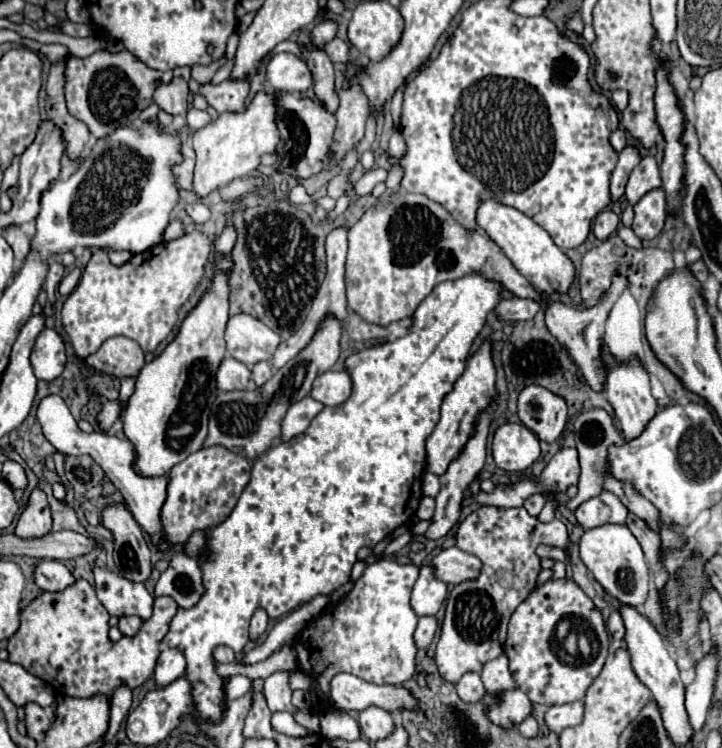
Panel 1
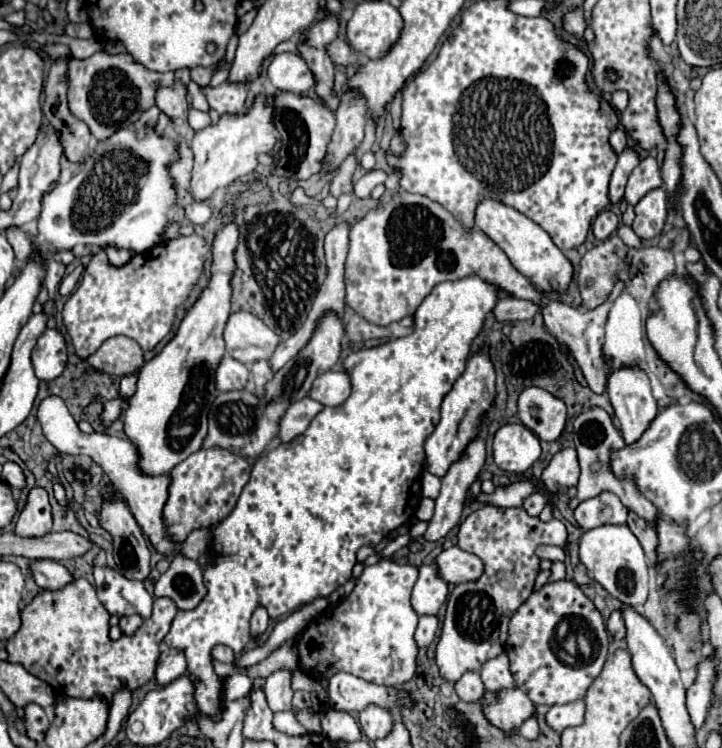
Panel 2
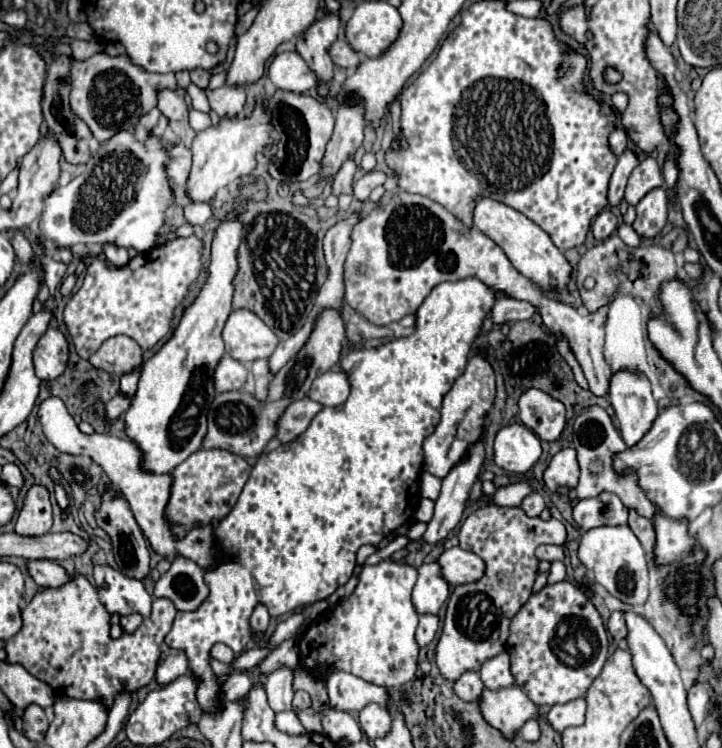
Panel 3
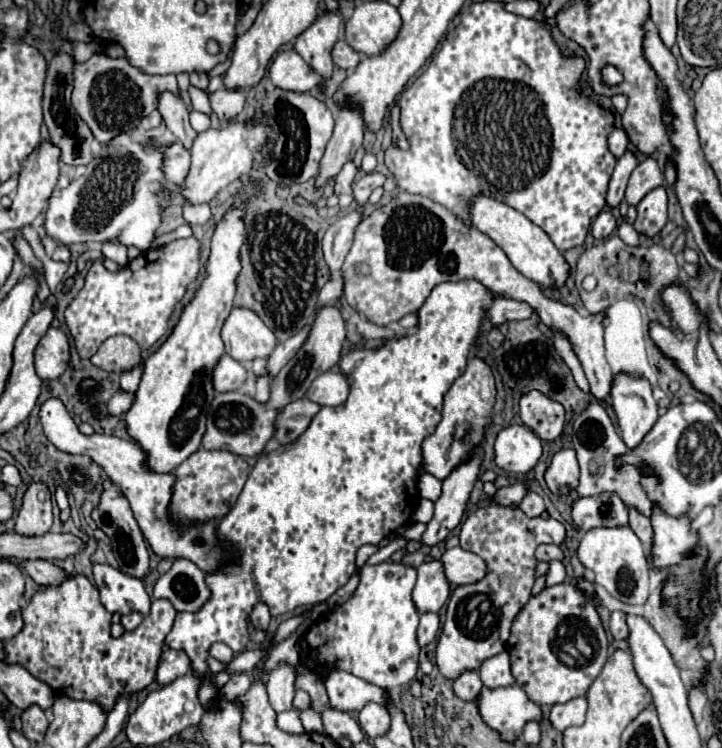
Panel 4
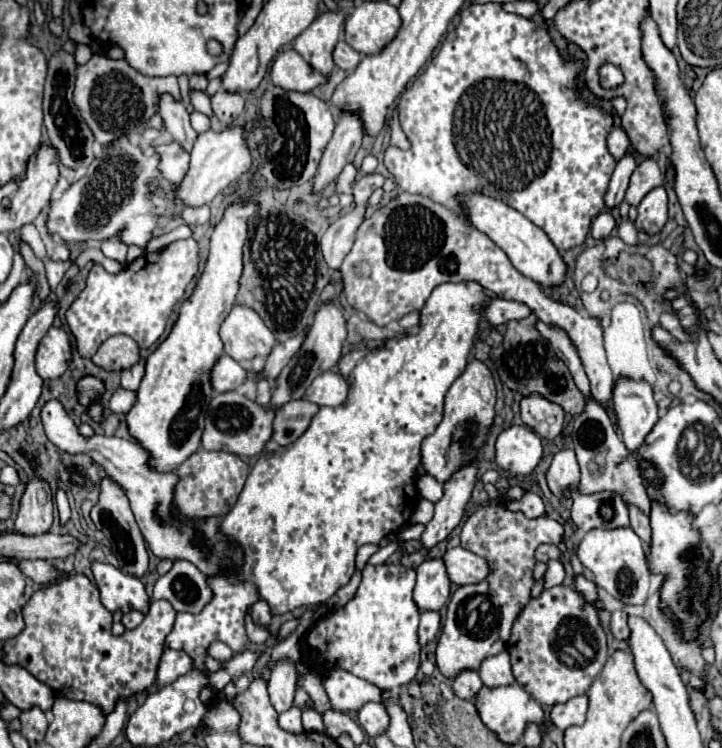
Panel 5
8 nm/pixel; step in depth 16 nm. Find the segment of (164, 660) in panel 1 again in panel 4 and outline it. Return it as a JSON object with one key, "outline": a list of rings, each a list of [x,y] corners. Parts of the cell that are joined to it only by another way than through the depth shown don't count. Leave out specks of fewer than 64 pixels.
{"outline":[[[164,648],[160,664],[158,664],[158,674],[156,674],[156,682],[158,684],[170,684],[174,682],[178,676],[184,676],[192,670],[190,658],[182,652],[182,650],[172,650],[172,648]]]}

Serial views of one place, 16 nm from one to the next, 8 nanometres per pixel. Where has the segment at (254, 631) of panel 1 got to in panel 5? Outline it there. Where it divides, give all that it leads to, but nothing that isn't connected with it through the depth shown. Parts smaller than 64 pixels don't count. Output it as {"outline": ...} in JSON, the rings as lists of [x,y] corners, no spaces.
{"outline":[[[262,598],[254,602],[254,620],[256,620],[258,624],[264,624],[264,626],[268,626],[270,620],[272,620],[270,606],[268,606],[268,602],[262,600]]]}

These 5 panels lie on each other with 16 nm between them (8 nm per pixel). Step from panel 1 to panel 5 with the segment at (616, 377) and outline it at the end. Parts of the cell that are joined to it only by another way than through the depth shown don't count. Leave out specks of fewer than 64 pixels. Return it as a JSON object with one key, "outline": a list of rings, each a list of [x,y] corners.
{"outline":[[[618,380],[614,388],[614,412],[622,442],[628,452],[636,454],[644,444],[644,438],[658,422],[658,408],[654,402],[652,388],[646,382]]]}

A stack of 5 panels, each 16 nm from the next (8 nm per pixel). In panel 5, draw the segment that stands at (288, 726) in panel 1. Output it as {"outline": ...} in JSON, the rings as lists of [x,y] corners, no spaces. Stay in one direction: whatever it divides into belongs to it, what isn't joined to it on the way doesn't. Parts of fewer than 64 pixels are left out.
{"outline":[[[306,704],[304,708],[300,708],[300,706],[292,706],[290,710],[286,710],[286,712],[282,712],[280,714],[280,726],[284,728],[284,730],[288,730],[288,732],[302,732],[304,728],[302,728],[302,712],[304,710],[310,710],[310,708],[314,708],[314,704]]]}

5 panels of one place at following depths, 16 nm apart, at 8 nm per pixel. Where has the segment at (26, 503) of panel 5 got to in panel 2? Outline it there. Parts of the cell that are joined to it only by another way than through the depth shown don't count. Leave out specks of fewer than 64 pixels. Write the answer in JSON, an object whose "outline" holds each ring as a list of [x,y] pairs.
{"outline":[[[36,486],[28,492],[26,504],[16,522],[18,536],[44,536],[52,528],[52,508],[48,502],[48,492]]]}

